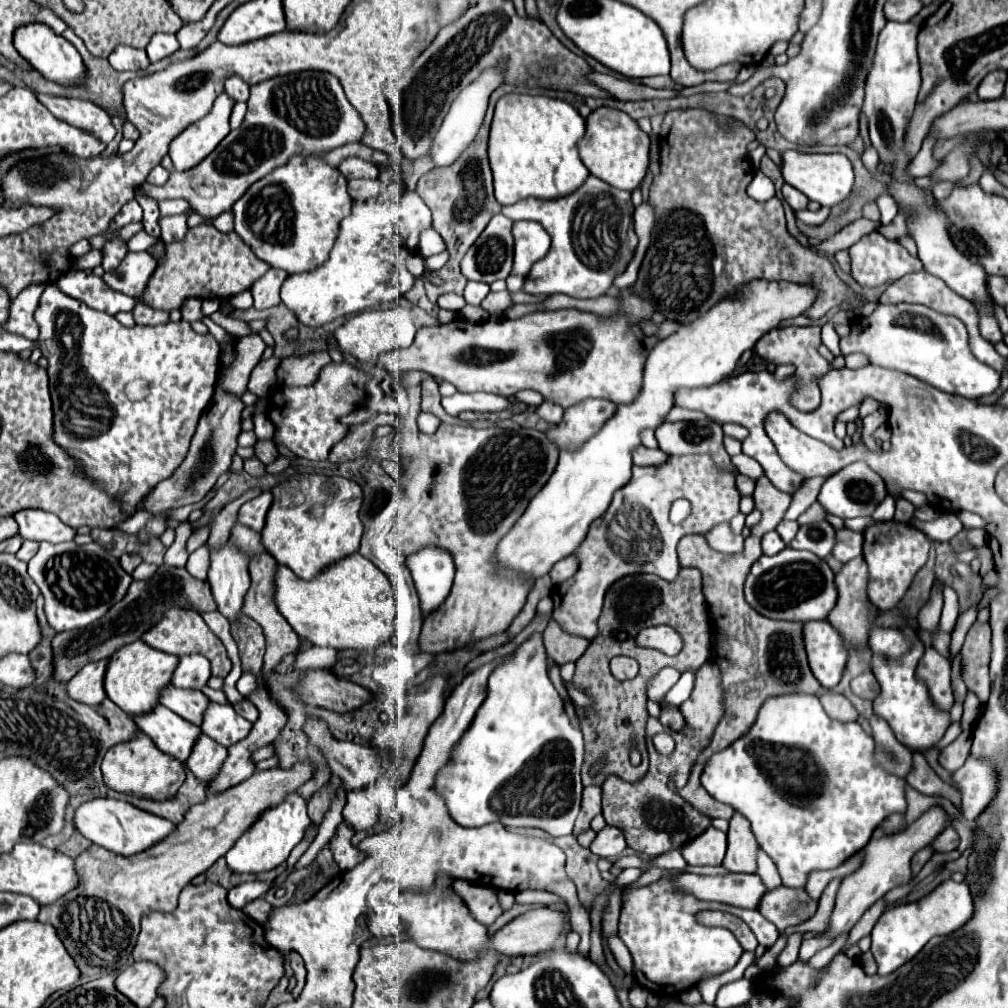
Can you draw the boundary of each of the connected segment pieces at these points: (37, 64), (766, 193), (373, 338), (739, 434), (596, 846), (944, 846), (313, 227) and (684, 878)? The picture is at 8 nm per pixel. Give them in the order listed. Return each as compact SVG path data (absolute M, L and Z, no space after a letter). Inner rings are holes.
M25 25L15 31L15 49L49 81L63 85L63 87L81 87L87 85L89 71L83 63L83 57L79 51L61 35L55 35L47 25Z
M758 169L747 187L747 193L749 193L749 197L763 203L763 201L769 201L771 197L775 197L775 185L763 171Z
M397 305L393 309L387 309L387 311L383 311L383 309L363 311L359 315L351 317L333 335L335 335L343 353L353 355L361 363L369 363L369 365L379 367L379 355L385 355L385 353L395 351L395 349L407 349L415 341L415 333L417 335L417 327L413 325L409 311L403 309L401 305Z
M725 423L723 425L723 433L725 435L729 435L729 437L733 437L733 439L739 439L739 441L743 441L745 437L747 437L747 429L745 427L741 427L741 425L737 425L737 423Z
M607 825L603 831L597 833L595 841L591 843L591 851L599 857L619 857L623 851L627 849L627 841L625 835L621 833L621 829Z
M949 825L949 827L947 827L931 845L933 845L933 849L935 849L937 853L953 851L953 849L959 847L959 833Z
M293 157L285 167L275 169L233 205L235 231L271 267L285 269L289 275L307 273L321 267L335 245L339 225L351 213L347 179L339 169L319 157Z
M681 873L673 877L677 891L693 895L701 901L719 901L727 905L757 909L761 895L767 891L757 875L725 873L725 875L695 875Z

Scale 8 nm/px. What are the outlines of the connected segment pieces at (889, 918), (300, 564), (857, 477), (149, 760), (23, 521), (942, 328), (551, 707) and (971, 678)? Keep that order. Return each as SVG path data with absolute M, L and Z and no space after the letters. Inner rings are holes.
M945 881L941 883L933 893L923 897L919 903L909 903L909 905L897 905L889 911L885 911L879 921L875 923L871 931L871 953L877 961L877 975L889 975L905 961L911 961L933 935L949 935L965 921L971 921L973 917L973 895L969 893L967 883L955 883L955 881Z
M297 475L277 485L271 493L273 505L261 531L261 543L279 565L289 567L301 579L313 579L327 567L359 551L363 537L359 519L363 495L355 481L325 475Z
M851 463L845 469L837 471L835 475L831 475L819 493L819 501L821 505L825 505L825 509L831 515L843 517L843 519L851 519L851 517L861 517L861 515L871 515L875 511L875 507L887 497L887 489L883 479L869 469L865 463Z
M137 729L137 737L133 741L123 741L121 745L113 745L101 761L101 771L105 785L113 791L137 795L137 797L149 797L149 799L171 799L177 789L185 781L185 767L181 761L161 753L141 729Z
M25 509L13 515L19 523L19 535L23 539L31 541L49 541L49 543L61 543L75 539L77 531L69 525L65 525L57 515L37 511L37 509Z
M879 305L869 317L857 315L851 321L851 335L841 339L841 353L865 353L871 365L903 371L945 393L967 399L993 395L1001 385L1001 373L971 355L963 321L941 315L925 305Z
M533 635L529 637L523 645L519 645L513 653L511 661L505 661L503 665L499 665L499 669L495 669L489 677L489 693L487 699L483 701L481 709L477 711L471 727L463 733L463 739L453 747L453 755L451 761L437 773L435 779L435 789L437 793L443 797L445 807L451 815L451 819L463 827L481 827L485 823L503 823L505 827L539 827L543 831L547 831L551 837L561 837L561 835L571 835L575 819L579 815L581 809L581 763L583 763L583 755L585 755L585 741L583 741L583 733L581 729L575 729L573 723L569 721L565 709L563 709L563 699L559 697L559 693L555 691L549 675L547 675L547 655L545 655L545 647L543 647L543 639L541 635Z
M973 623L963 643L961 655L965 665L965 685L983 703L989 699L989 653L991 653L991 627L989 623Z

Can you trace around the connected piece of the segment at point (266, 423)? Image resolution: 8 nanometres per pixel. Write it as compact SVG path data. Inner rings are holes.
M263 411L261 415L255 415L253 417L253 421L255 421L255 435L257 435L257 439L273 439L273 433L275 433L275 427L273 427L273 423L269 421L269 417L267 417L267 413Z

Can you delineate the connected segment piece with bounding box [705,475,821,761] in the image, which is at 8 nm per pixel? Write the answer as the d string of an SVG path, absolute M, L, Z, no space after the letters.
M765 475L757 479L757 487L752 496L755 508L763 513L763 519L759 525L751 529L751 537L745 539L743 553L725 555L725 585L717 585L717 601L707 601L709 611L713 613L715 629L723 629L725 633L729 633L729 639L725 645L717 645L721 647L721 651L713 651L711 655L711 659L721 667L721 675L723 675L725 715L713 733L711 749L705 751L705 761L709 761L713 753L727 749L727 745L741 739L743 733L747 733L753 727L757 719L757 711L769 697L797 693L797 691L815 695L821 689L821 683L815 679L807 663L807 653L803 643L803 623L773 621L761 617L759 613L753 613L753 609L749 609L749 603L745 601L743 595L745 577L751 565L763 555L759 547L761 535L775 529L775 525L781 521L783 513L791 503L791 495L777 491L775 485Z

